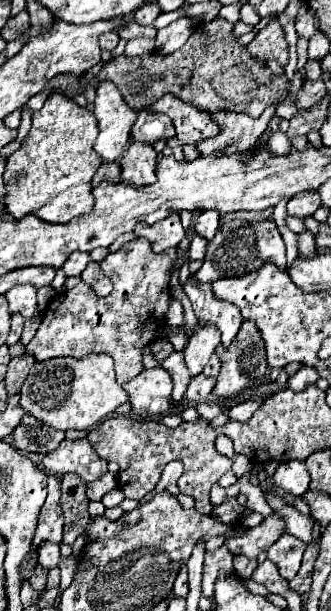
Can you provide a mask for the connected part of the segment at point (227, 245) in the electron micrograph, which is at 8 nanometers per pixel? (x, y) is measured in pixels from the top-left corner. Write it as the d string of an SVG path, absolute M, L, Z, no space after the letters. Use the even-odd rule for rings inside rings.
M229 221L219 227L215 237L209 241L205 263L201 271L195 273L195 279L199 283L211 283L215 279L223 277L239 277L251 271L257 271L263 263L273 261L279 269L285 269L285 243L283 237L273 221L259 221L259 223L247 223L247 221Z

